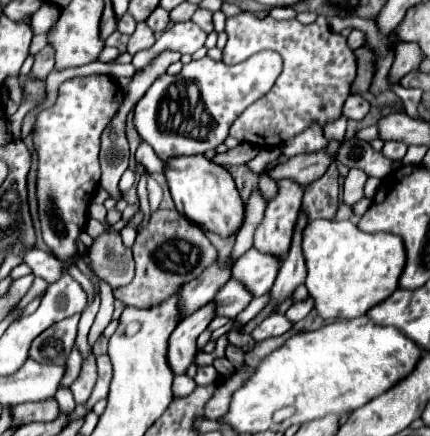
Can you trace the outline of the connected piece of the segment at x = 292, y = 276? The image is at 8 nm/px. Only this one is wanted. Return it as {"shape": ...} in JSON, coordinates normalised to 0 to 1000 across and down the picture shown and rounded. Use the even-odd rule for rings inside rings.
{"shape":[[[700,482],[700,486],[695,486],[695,500],[691,500],[691,514],[686,514],[686,528],[681,528],[681,555],[677,555],[672,583],[663,587],[658,610],[649,615],[644,642],[640,642],[640,651],[635,651],[635,661],[630,661],[630,697],[626,697],[593,734],[584,734],[584,739],[570,748],[570,761],[574,761],[574,766],[584,766],[584,757],[588,757],[612,729],[621,729],[621,725],[630,720],[630,706],[635,706],[644,693],[672,683],[672,679],[686,670],[686,661],[709,647],[709,592],[705,592],[705,583],[700,583],[700,528],[714,518],[714,509],[719,509],[719,500],[714,500],[709,486]]]}

